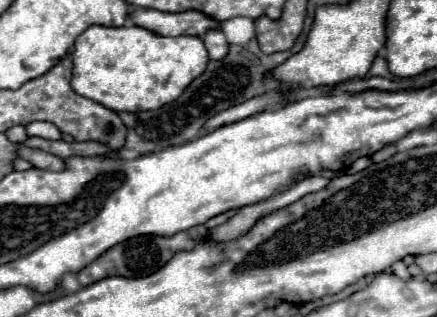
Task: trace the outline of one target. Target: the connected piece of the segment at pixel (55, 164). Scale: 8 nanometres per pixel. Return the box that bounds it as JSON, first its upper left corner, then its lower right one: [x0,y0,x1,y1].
[18,148,66,172]

